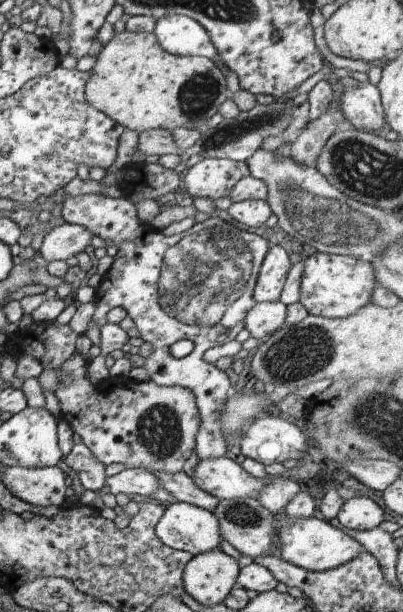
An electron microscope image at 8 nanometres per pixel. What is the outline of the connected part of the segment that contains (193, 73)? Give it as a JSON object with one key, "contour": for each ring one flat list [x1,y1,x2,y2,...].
{"contour":[[122,31,102,45,102,50,94,58,93,67,85,86,85,99,96,109,126,129,141,133,146,129,175,128,198,129,205,132,206,120,218,112,218,107,228,97,227,80,219,66,206,57,173,55,166,52,152,32]]}

